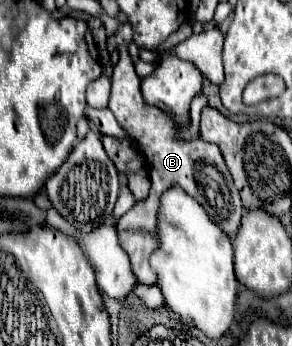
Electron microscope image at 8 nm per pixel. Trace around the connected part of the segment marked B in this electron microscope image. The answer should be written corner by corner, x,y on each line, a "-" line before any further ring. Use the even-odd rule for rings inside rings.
119,47
118,64
114,64
114,72
112,72
112,96
110,96
110,104
108,108
112,110
112,114
116,116
116,120
120,122
120,126
128,128
128,136
142,146
142,150
146,152
146,168
150,170
150,194
146,200
136,202
132,210
128,210
124,214
124,218
120,218
118,228
120,230
132,230
134,226
144,228
148,232
158,230
158,208
160,208
160,194
166,192
168,188
180,186
188,196
192,196
204,210
206,214
222,228
222,232
230,238
234,238
236,230
240,228
242,222
242,214
246,212
238,190
234,186
234,180
224,164
224,158
220,156
220,148
216,148
216,144
208,144
204,140
200,140
200,136
196,136
194,140
174,140
174,128
176,122
170,116
164,116
164,112
160,112
158,108
150,108
142,96
140,96
140,78
134,72
132,66
132,58
128,56
126,48

